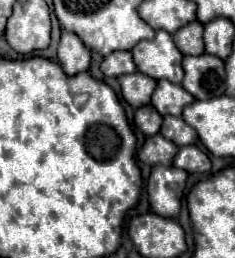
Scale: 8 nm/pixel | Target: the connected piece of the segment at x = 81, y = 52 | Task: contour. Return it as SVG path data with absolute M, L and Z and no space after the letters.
M62 30L62 38L58 44L58 62L70 76L86 72L90 66L90 50L74 32Z

